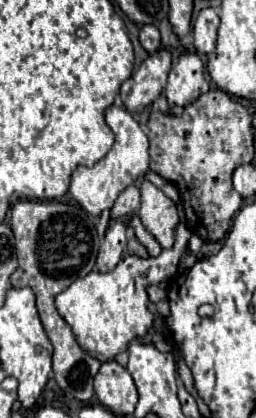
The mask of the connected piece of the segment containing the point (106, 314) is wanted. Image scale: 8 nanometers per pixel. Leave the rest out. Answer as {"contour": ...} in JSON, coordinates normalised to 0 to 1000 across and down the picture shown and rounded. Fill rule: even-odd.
{"contour":[[[711,526],[688,550],[688,574],[672,593],[648,593],[609,617],[547,617],[547,612],[484,612],[438,651],[352,651],[328,665],[281,675],[250,699],[219,708],[219,737],[234,756],[281,785],[305,823],[352,842],[391,866],[438,861],[461,842],[484,842],[500,818],[539,804],[563,804],[594,780],[602,751],[586,746],[578,684],[625,679],[688,656],[688,636],[719,608],[727,579],[742,569],[742,550]]]}

